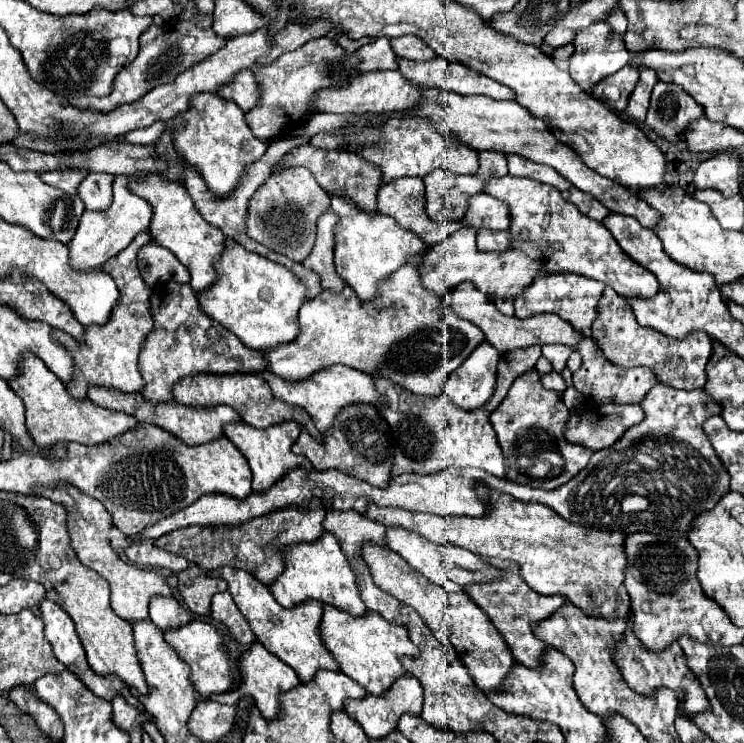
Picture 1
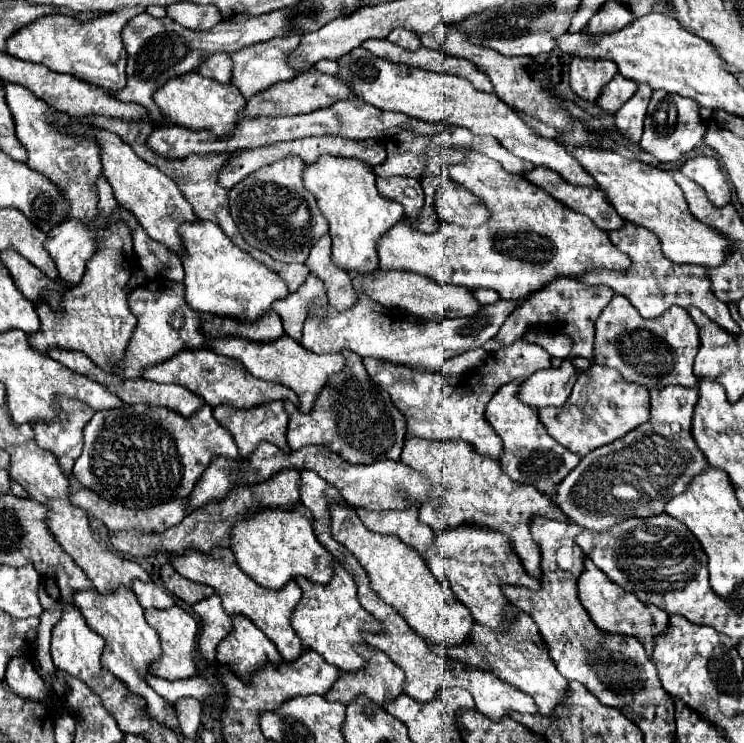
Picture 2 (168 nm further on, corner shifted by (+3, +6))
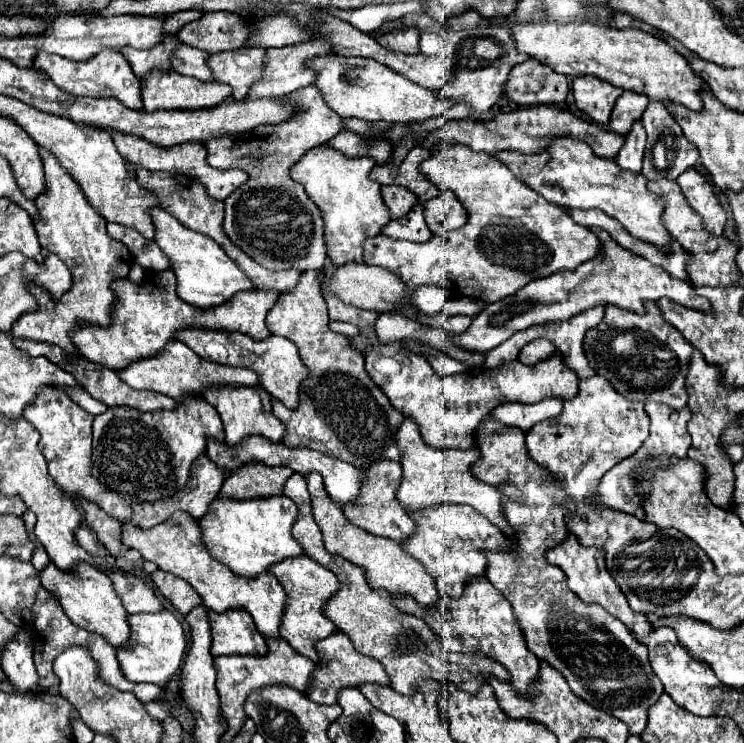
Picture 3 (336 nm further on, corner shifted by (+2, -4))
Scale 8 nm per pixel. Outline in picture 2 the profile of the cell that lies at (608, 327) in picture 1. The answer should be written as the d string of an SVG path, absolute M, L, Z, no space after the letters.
M616 293L596 321L594 363L612 367L620 371L626 381L648 389L660 389L666 385L698 387L696 377L692 377L692 361L700 349L698 331L698 325L686 309L676 309L674 305L664 317L644 319L632 309L632 303L626 297Z

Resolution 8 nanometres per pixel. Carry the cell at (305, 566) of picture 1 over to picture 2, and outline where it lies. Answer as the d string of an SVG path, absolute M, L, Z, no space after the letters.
M298 505L294 509L288 509L288 511L264 509L262 513L256 513L248 519L240 519L240 523L236 523L234 531L232 531L232 539L234 539L232 551L236 555L238 565L258 585L272 589L272 591L280 591L288 581L294 581L298 577L306 577L318 585L328 585L332 575L334 575L334 557L320 545L320 541L316 541L312 523L314 523L314 517L312 517L310 509L306 509L304 505Z

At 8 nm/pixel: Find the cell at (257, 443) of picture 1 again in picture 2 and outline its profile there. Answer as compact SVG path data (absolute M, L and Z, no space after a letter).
M274 401L272 405L260 405L258 409L250 409L250 411L238 411L238 409L232 409L228 405L218 405L214 411L214 417L216 421L226 427L236 445L238 445L238 451L240 451L240 457L242 459L250 459L250 455L256 451L256 447L262 443L262 441L268 441L272 445L276 445L278 449L282 451L290 451L288 443L286 443L286 429L288 429L288 413L284 409L284 403L282 401Z

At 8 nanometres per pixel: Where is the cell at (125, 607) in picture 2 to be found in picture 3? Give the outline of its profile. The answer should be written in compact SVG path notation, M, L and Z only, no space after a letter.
M49 563L43 571L37 573L37 577L41 579L41 585L57 597L63 611L75 625L103 635L113 647L123 647L129 643L129 625L125 607L121 605L119 595L113 591L111 579L107 579L103 571L91 567L89 563L79 563L73 571L61 571L53 563Z

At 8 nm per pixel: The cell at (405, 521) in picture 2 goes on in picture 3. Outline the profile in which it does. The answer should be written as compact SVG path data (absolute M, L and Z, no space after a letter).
M377 461L367 469L361 469L363 473L363 481L361 481L361 491L357 495L357 499L353 503L345 503L343 505L343 513L345 517L355 523L357 527L373 533L373 535L381 535L381 537L389 537L393 541L403 541L409 535L413 535L415 531L415 523L413 519L405 513L405 509L401 507L401 503L395 497L395 491L401 483L401 465L397 461Z

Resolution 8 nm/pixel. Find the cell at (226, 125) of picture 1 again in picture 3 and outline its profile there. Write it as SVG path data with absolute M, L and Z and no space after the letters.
M151 71L145 77L145 83L141 83L141 99L145 105L145 111L157 111L157 109L207 109L213 105L219 105L231 97L231 87L219 81L199 81L193 77L185 77L177 71Z

